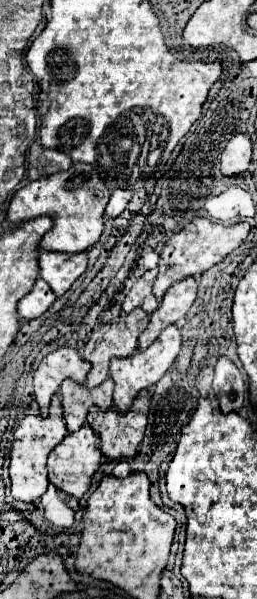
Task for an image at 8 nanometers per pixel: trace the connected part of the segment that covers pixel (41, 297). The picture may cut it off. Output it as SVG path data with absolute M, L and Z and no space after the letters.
M39 277L33 285L33 289L17 303L17 313L23 319L35 319L41 317L55 301L55 293L51 291L51 287Z

